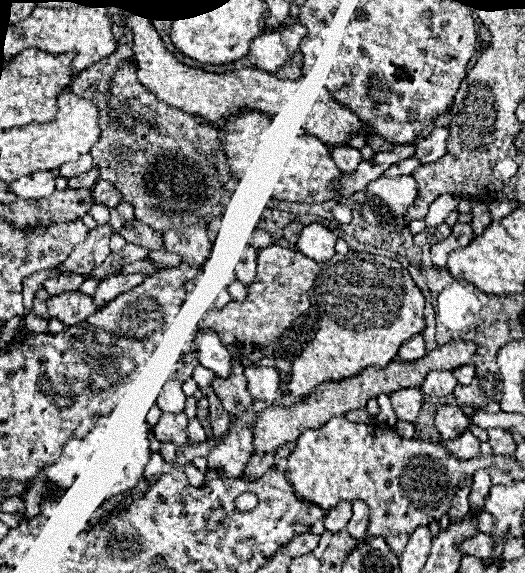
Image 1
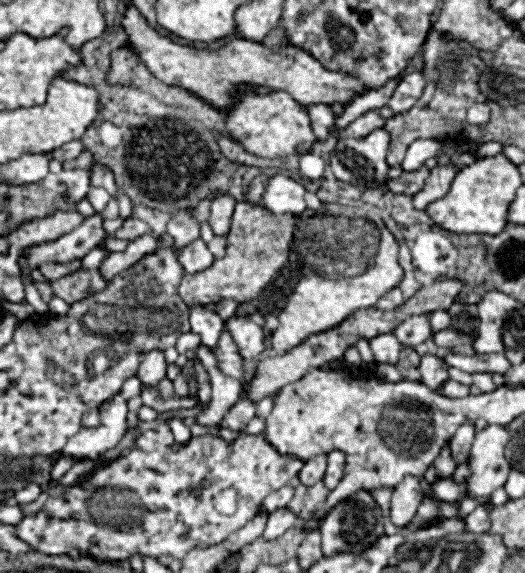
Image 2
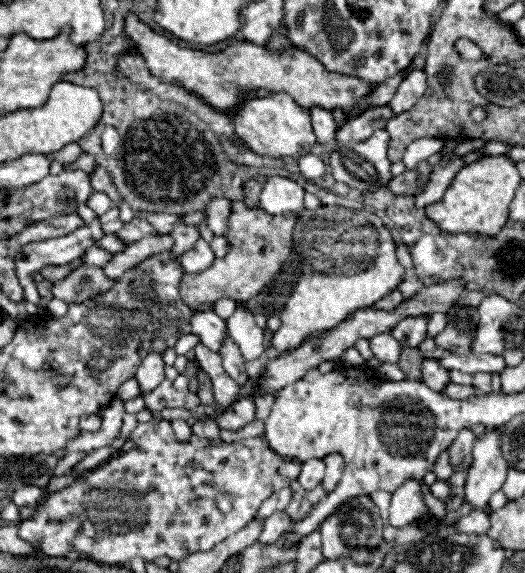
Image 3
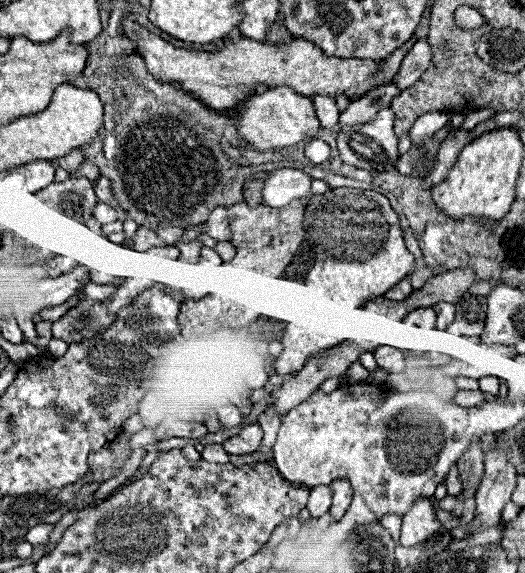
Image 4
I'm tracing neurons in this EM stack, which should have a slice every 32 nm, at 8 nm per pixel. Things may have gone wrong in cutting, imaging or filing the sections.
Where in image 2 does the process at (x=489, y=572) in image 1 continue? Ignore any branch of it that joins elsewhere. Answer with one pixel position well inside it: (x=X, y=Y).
(x=479, y=521)

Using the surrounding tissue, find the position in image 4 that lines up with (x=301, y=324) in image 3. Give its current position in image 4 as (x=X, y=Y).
(x=303, y=346)

